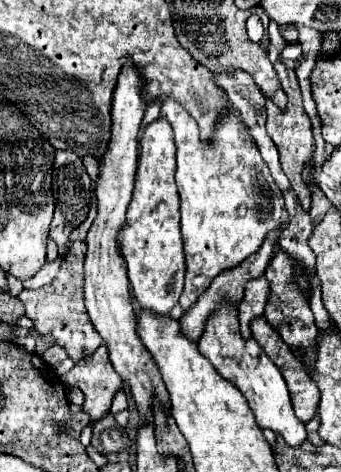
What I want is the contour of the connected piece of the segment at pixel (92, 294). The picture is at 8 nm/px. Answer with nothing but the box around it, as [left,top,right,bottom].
[84,62,170,422]

